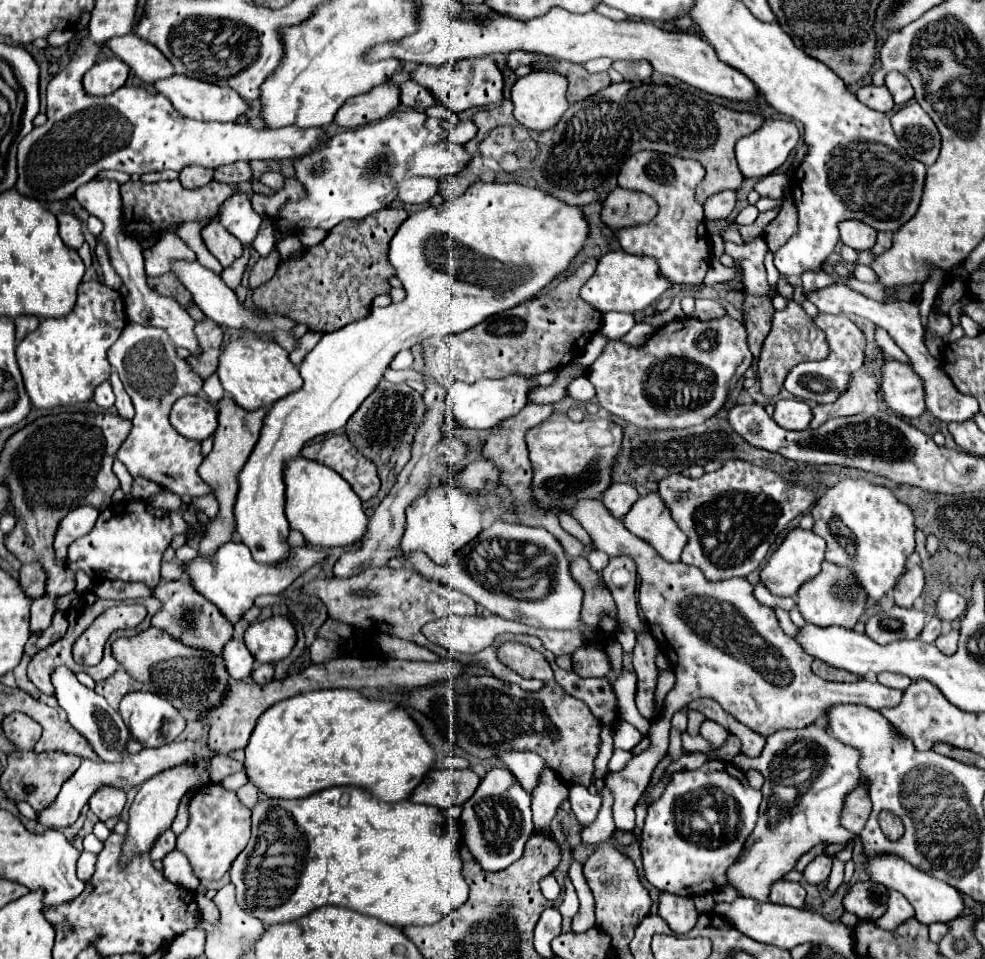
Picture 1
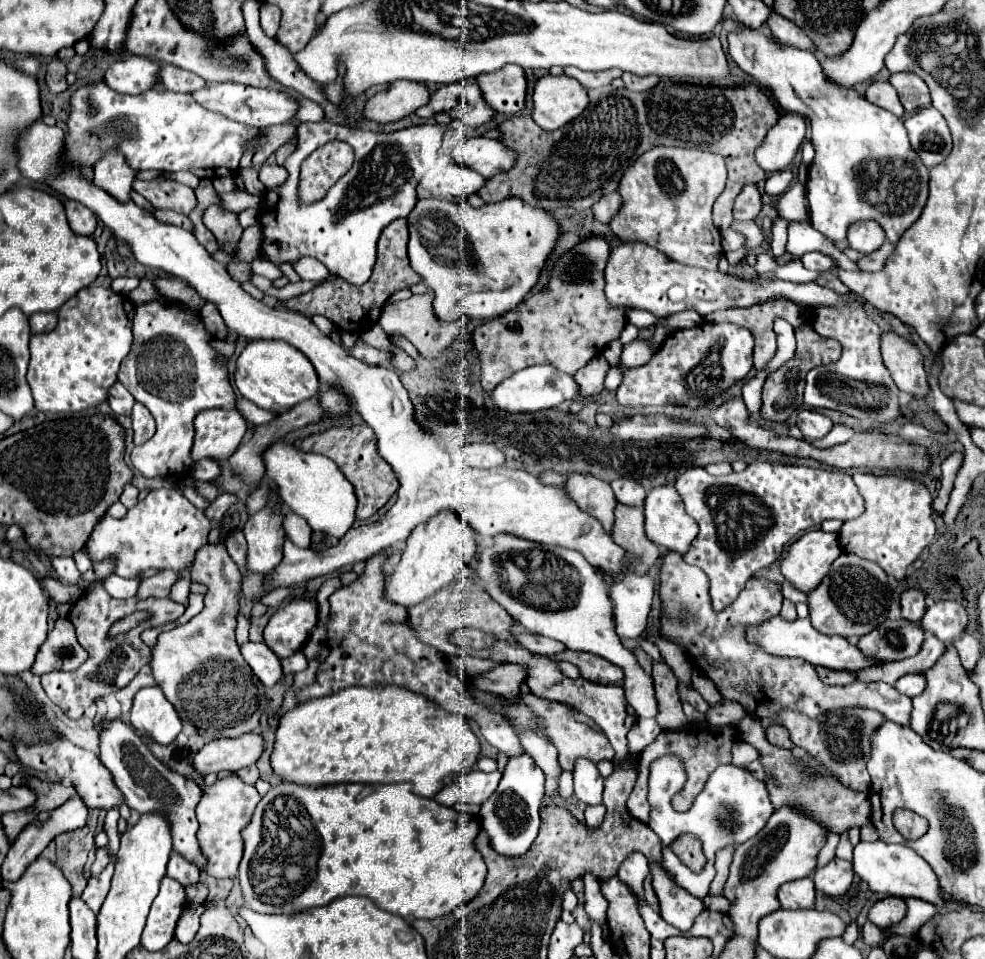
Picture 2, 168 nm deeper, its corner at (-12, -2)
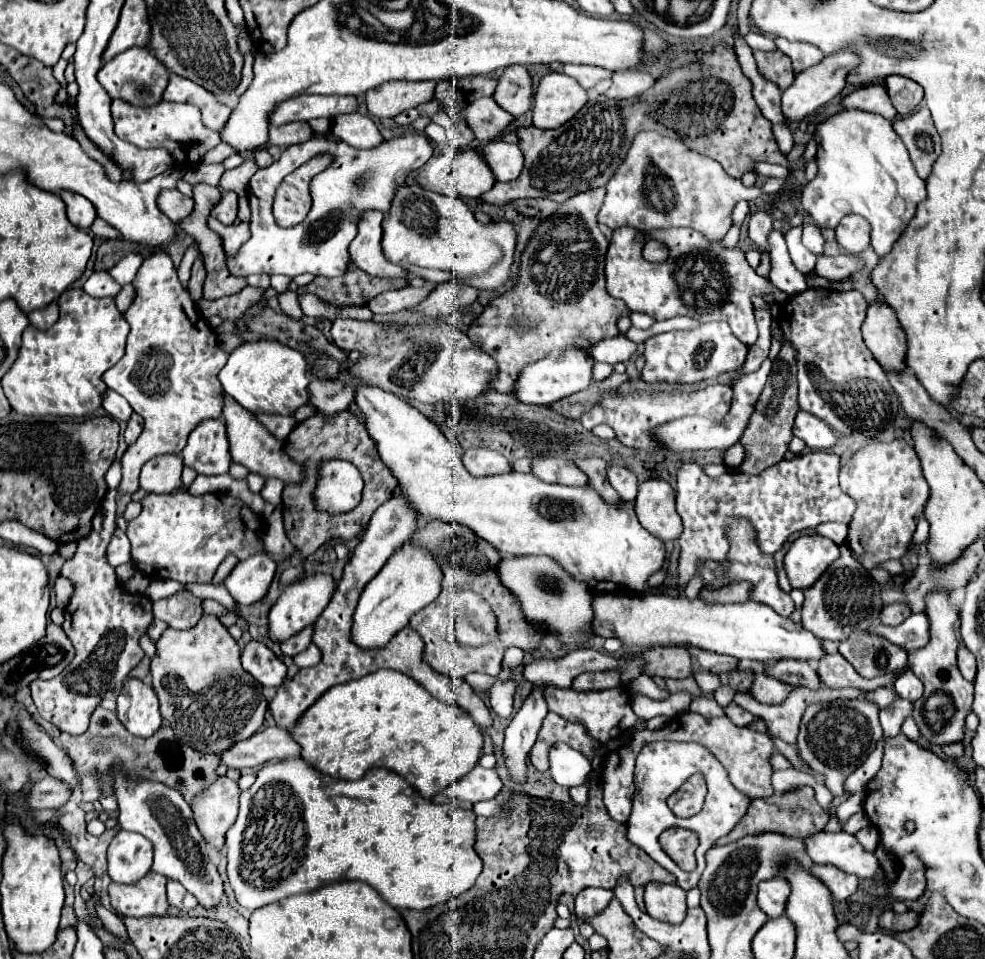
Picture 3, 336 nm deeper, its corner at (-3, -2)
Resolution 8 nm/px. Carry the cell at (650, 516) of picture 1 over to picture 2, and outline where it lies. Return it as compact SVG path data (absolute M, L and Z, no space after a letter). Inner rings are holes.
M657 486L645 498L645 530L647 538L657 546L685 554L699 526L685 512L681 496L673 486Z

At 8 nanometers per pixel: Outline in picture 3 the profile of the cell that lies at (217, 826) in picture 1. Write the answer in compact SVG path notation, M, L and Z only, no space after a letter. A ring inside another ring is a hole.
M220 776L190 802L194 810L194 822L204 842L216 850L222 850L224 834L236 820L240 794L242 790L234 780L230 780L228 776Z

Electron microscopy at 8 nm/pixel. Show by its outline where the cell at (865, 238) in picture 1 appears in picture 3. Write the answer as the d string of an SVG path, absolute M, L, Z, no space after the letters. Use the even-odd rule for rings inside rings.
M844 216L836 228L838 244L850 252L860 254L870 246L870 224L860 216Z

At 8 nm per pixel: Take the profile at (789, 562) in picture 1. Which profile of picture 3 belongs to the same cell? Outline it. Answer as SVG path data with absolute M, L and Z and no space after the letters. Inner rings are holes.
M804 534L790 544L784 556L784 570L792 588L806 590L838 558L838 544L820 534Z

